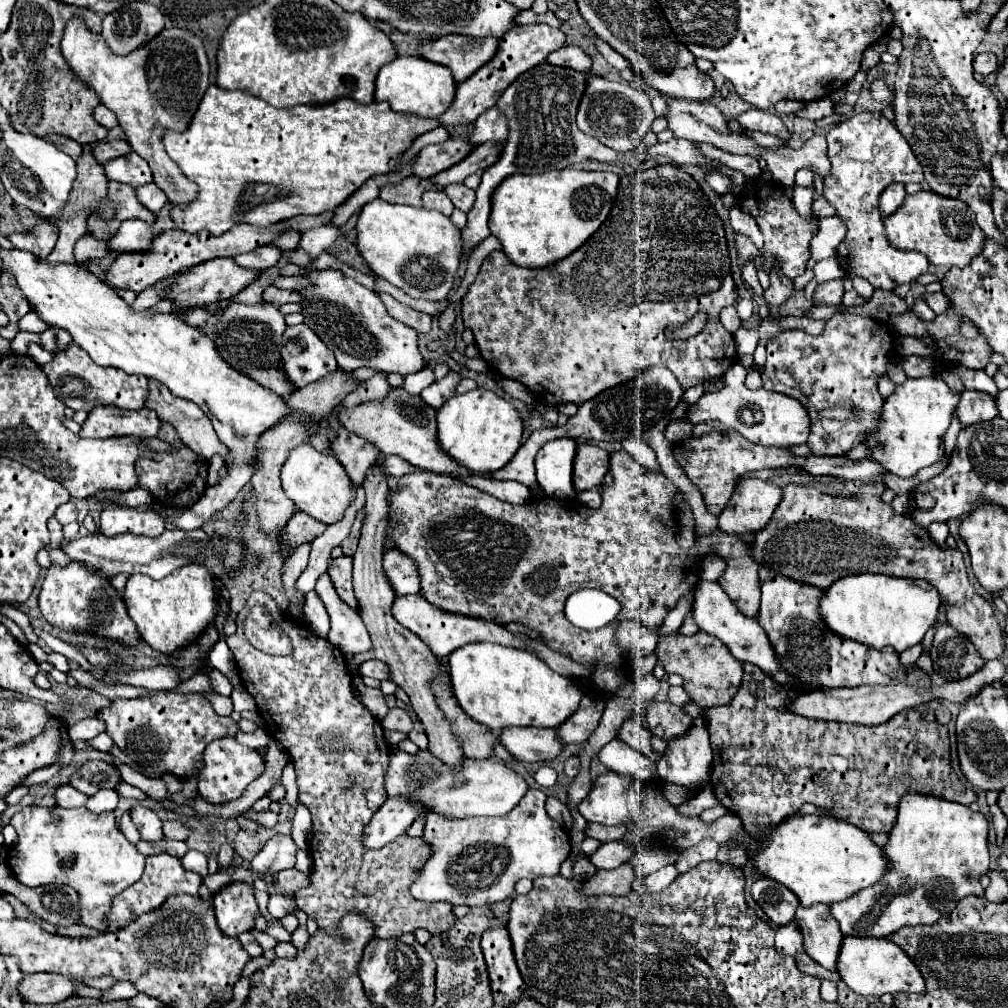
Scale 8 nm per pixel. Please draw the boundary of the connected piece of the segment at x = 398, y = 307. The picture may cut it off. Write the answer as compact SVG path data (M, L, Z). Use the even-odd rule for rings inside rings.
M380 293L380 299L382 299L382 303L384 303L386 309L388 309L388 313L390 313L394 319L406 323L408 327L416 329L418 333L428 333L428 331L430 331L430 327L432 327L432 317L430 317L430 315L420 313L420 311L414 311L414 309L406 307L406 305L398 303L394 297L390 297L390 295L386 295L386 293Z

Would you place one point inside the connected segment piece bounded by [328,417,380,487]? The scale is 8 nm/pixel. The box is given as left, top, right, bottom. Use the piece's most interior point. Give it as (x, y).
(357, 456)

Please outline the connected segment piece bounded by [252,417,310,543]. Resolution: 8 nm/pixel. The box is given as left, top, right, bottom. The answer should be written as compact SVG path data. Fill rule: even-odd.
M288 417L284 419L280 425L268 429L268 433L264 433L258 443L256 443L256 473L252 477L252 485L254 485L254 491L256 491L256 499L258 499L258 517L260 517L260 529L264 533L268 533L276 543L278 541L278 535L280 535L280 529L284 529L284 525L288 523L288 519L294 515L296 507L292 505L292 501L286 497L284 489L282 489L282 483L280 483L280 469L282 465L286 463L288 459L288 453L306 443L310 437L310 425L300 421L298 417Z

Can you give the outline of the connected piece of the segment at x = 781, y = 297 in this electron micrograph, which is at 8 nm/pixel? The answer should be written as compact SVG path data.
M770 275L770 289L764 291L764 299L768 303L768 307L780 307L790 295L792 295L792 281L788 281L788 277L780 277L780 275Z

